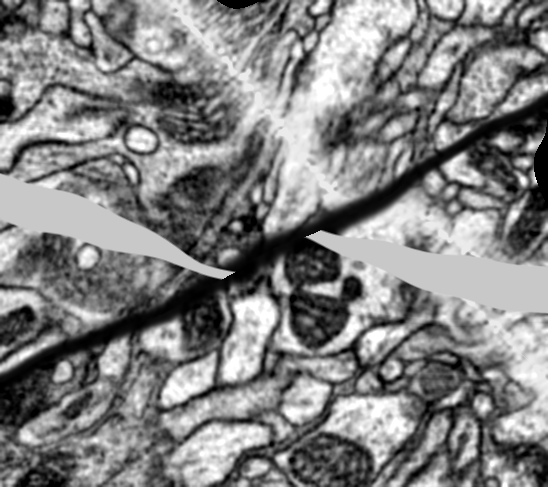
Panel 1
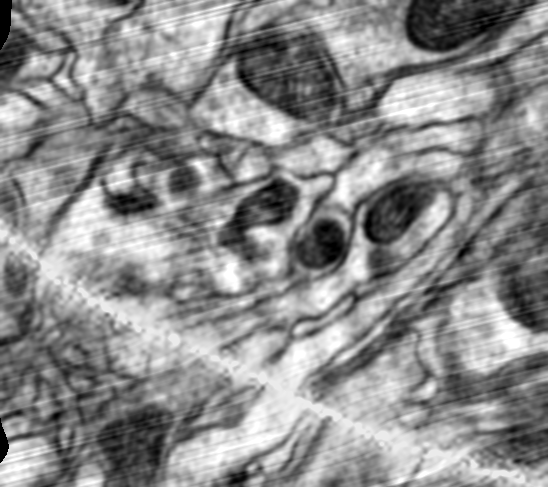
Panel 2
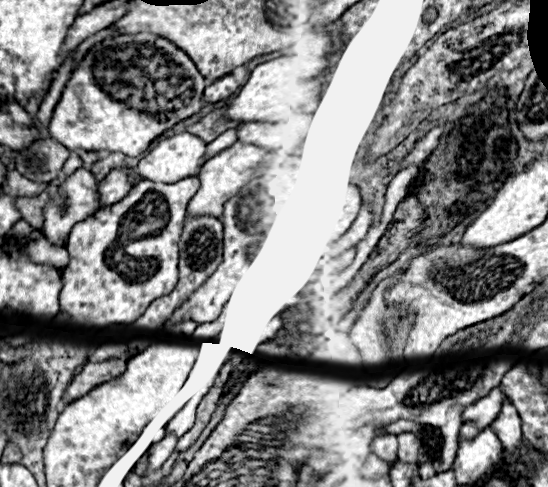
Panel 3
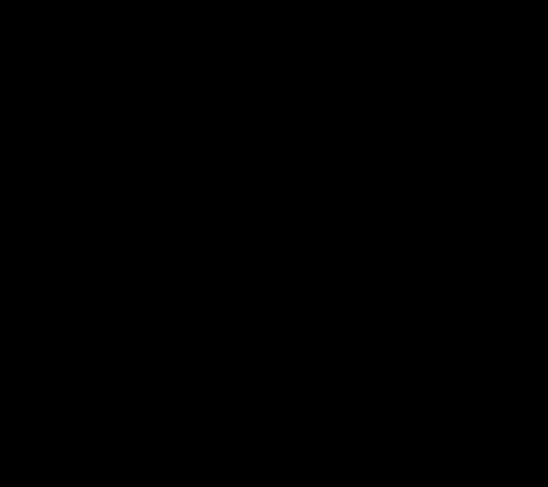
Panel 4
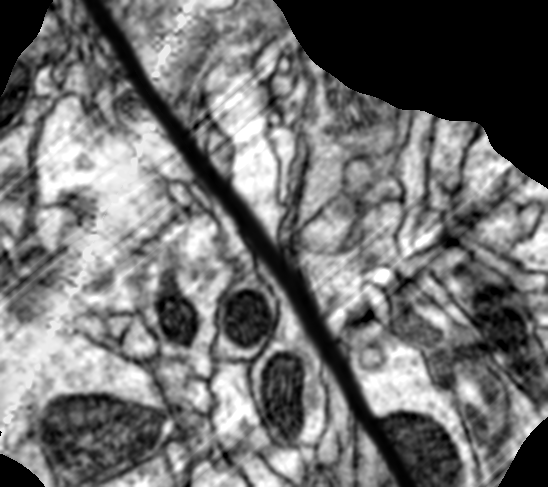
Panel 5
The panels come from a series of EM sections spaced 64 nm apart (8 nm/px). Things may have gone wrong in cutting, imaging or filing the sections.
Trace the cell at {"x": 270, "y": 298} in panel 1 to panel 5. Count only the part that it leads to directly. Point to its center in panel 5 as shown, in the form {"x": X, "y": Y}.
{"x": 237, "y": 425}

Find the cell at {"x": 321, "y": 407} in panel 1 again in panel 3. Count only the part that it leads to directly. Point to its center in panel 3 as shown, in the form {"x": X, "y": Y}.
{"x": 181, "y": 158}

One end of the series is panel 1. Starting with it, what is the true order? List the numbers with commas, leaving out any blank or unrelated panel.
1, 3, 2, 5

